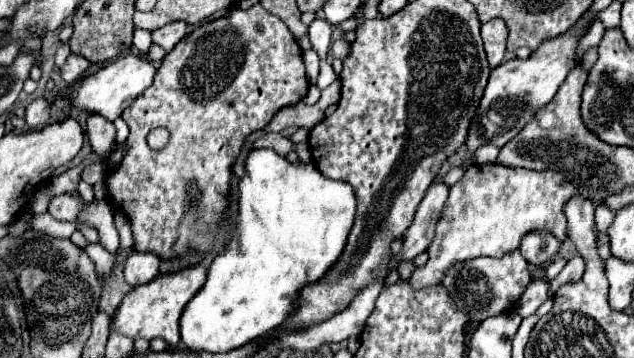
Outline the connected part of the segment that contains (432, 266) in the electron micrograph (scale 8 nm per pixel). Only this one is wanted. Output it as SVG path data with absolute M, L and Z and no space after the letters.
M482 164L482 166L470 166L468 172L450 188L448 202L444 204L442 218L436 226L436 236L428 248L428 262L422 268L416 268L412 272L410 284L414 288L426 288L442 284L444 274L456 264L466 262L478 256L496 256L500 258L506 252L512 252L518 248L518 242L524 234L530 230L546 230L550 234L556 234L560 242L566 240L566 218L564 218L564 206L568 198L574 194L572 184L540 184L540 172L528 172L526 168L504 168L500 164Z

